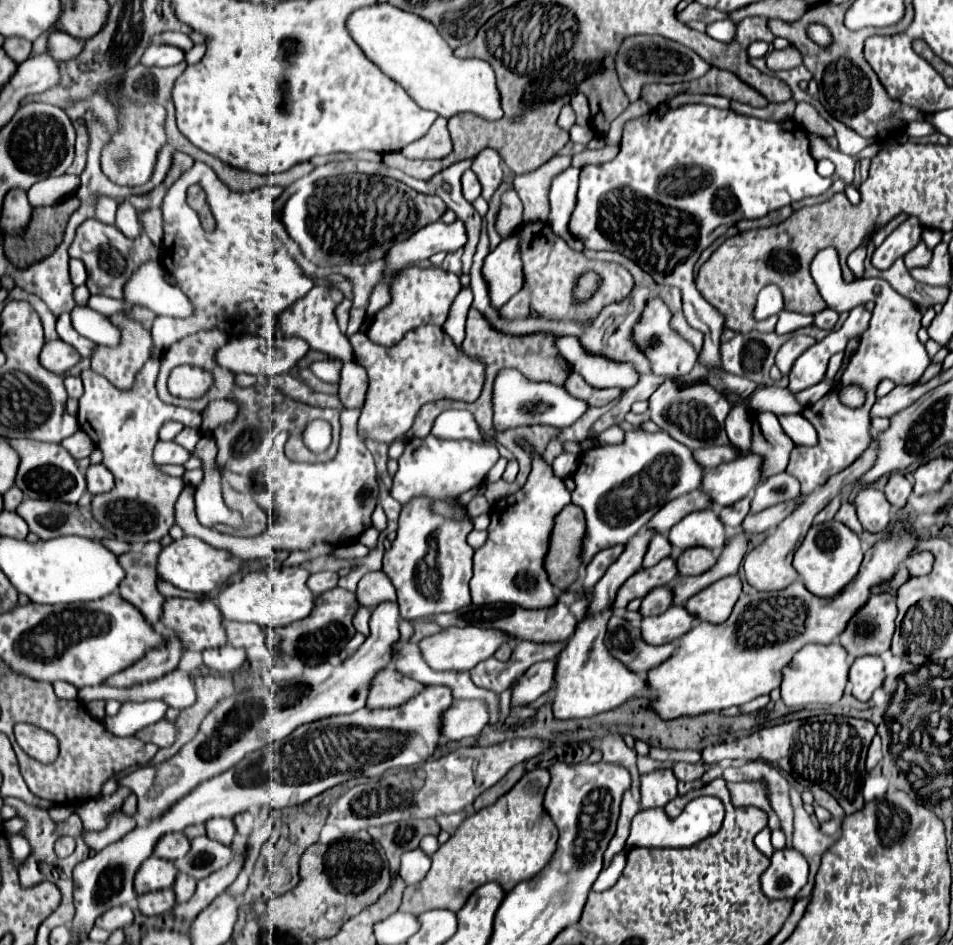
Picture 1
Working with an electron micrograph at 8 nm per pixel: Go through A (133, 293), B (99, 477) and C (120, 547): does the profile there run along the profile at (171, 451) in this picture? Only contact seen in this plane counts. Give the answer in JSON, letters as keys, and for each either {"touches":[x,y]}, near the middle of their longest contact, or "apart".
{"A":"apart","B":"apart","C":"apart"}

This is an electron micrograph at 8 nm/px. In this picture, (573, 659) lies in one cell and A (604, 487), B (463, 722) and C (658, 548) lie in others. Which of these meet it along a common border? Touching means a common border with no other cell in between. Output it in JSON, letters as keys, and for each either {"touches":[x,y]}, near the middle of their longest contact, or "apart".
{"A":{"touches":[634,536]},"B":"apart","C":{"touches":[645,551]}}

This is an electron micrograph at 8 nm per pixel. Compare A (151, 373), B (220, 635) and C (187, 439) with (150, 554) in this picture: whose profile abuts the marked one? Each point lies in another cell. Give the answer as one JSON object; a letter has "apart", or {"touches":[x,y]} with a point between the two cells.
{"A":{"touches":[145,543]},"B":{"touches":[162,609]},"C":"apart"}

